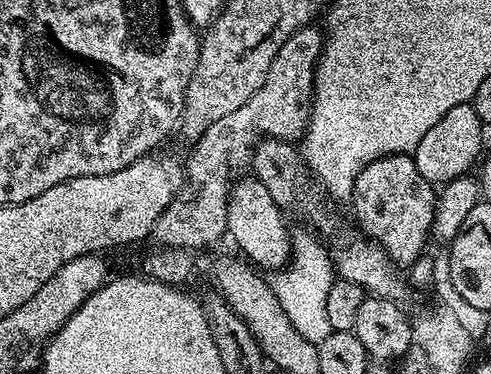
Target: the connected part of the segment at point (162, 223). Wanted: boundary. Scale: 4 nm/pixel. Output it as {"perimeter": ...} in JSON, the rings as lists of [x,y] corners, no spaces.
{"perimeter":[[[315,24],[303,25],[282,47],[278,47],[278,55],[274,55],[274,63],[270,63],[270,71],[266,75],[266,83],[238,107],[238,111],[230,111],[230,115],[222,115],[222,119],[210,123],[204,134],[191,146],[192,154],[183,162],[184,179],[176,198],[166,207],[166,211],[158,219],[154,230],[155,244],[169,249],[204,249],[212,245],[221,236],[227,234],[226,211],[228,210],[228,190],[233,180],[232,168],[247,170],[252,163],[252,151],[261,138],[275,139],[285,143],[295,142],[303,138],[304,129],[312,117],[312,88],[316,78],[316,65],[320,61],[320,52],[324,50],[325,34],[316,30]]]}

